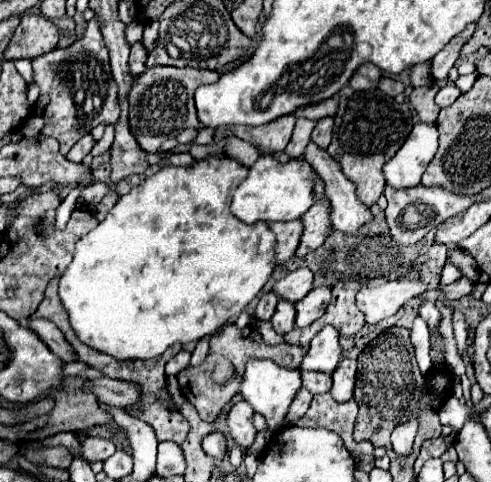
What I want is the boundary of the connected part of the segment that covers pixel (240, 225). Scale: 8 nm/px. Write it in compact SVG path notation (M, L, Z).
M230 156L194 160L190 166L164 166L154 176L150 176L144 182L140 182L138 186L134 186L130 190L130 194L122 196L116 202L116 206L106 214L106 218L94 230L90 230L80 242L76 242L74 260L60 278L60 298L62 298L64 308L68 310L70 324L74 328L74 332L78 334L78 338L84 344L94 346L100 352L108 352L110 356L116 356L118 360L154 358L154 356L160 356L174 342L182 342L182 344L198 342L204 336L216 334L224 324L228 324L228 320L232 316L238 316L260 294L260 290L270 280L272 270L276 266L276 236L268 228L266 222L246 224L230 212L232 190L248 176L248 172L250 172L248 166L240 164L236 158L230 158Z

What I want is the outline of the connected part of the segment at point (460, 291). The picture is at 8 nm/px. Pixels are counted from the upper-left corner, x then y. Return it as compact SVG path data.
M462 278L462 280L446 286L446 298L448 298L448 300L456 300L456 298L460 298L460 296L464 296L464 294L470 294L472 290L474 290L474 284L472 284L470 280L464 280L464 278Z

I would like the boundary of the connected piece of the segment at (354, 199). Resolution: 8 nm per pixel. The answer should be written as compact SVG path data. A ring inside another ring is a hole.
M310 140L304 158L306 158L310 164L314 164L314 168L318 170L318 174L320 174L320 178L322 178L322 182L324 182L324 188L326 188L324 194L326 194L326 198L328 198L330 204L332 204L332 224L334 224L334 230L340 230L340 232L344 232L344 234L356 234L360 226L370 224L370 222L374 220L374 214L372 214L370 206L366 206L364 202L360 202L360 198L356 196L356 184L354 184L348 176L344 176L340 162L338 162L336 158L332 158L326 148L320 148L318 144L314 144L314 142Z

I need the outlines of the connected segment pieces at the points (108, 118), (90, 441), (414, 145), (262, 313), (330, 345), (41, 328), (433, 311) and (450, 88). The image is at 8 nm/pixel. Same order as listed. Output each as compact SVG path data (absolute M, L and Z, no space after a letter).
M92 18L88 22L88 28L84 32L82 38L78 38L72 46L68 48L54 48L52 52L46 52L38 58L32 58L32 84L36 84L40 88L42 96L48 96L50 102L44 108L44 128L42 132L48 136L54 136L60 142L60 152L66 156L68 150L80 140L82 134L90 132L96 124L104 122L104 124L116 124L118 116L120 116L120 106L118 106L118 96L116 96L116 84L112 80L112 72L110 72L110 62L108 62L108 50L104 46L102 40L102 32L100 32L102 24L100 18Z
M94 436L94 438L86 438L86 442L82 444L82 456L86 462L94 462L94 460L106 460L110 458L112 454L116 452L116 446L112 440L108 438L100 438L100 436Z
M424 122L414 124L408 140L394 154L394 158L384 164L386 184L396 190L420 186L420 178L428 168L430 160L434 158L436 150L438 150L436 126Z
M274 292L262 294L262 298L260 298L258 306L256 306L256 312L254 312L256 318L258 318L258 320L270 320L272 314L274 314L276 304L278 304L278 296L276 296Z
M322 328L310 344L310 350L302 358L300 370L316 370L316 372L334 372L342 360L342 348L338 342L340 334L336 328Z
M36 318L36 320L28 320L28 326L40 336L40 340L64 362L76 362L78 354L72 348L72 344L64 338L64 334L50 322L44 318Z
M422 304L419 309L419 315L425 320L430 332L434 326L442 319L441 313L436 309L434 304Z
M446 84L444 88L438 90L438 94L436 94L436 104L438 104L440 108L450 106L458 96L460 96L460 90L458 90L454 84Z

